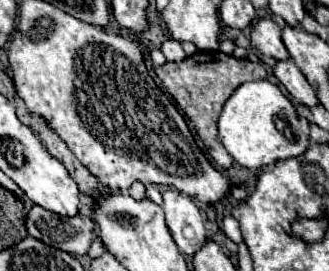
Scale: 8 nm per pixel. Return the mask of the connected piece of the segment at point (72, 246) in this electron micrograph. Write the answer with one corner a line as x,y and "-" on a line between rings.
33,205
27,215
27,231
45,245
57,247
71,255
85,255
95,239
97,225
93,219
83,215
59,217
43,207

